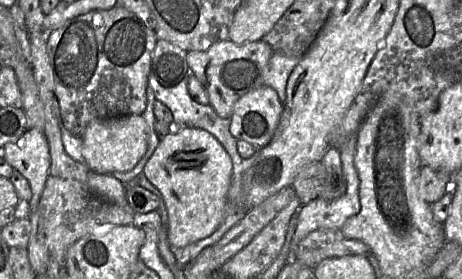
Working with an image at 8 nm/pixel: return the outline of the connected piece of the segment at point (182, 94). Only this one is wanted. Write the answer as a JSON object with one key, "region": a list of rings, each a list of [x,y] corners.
{"region":[[[188,68],[188,78],[172,87],[162,86],[153,74],[149,74],[148,86],[153,90],[155,99],[166,105],[173,115],[173,122],[177,126],[190,126],[200,128],[211,133],[224,147],[232,160],[232,177],[228,196],[236,199],[241,193],[242,174],[254,163],[254,155],[251,158],[242,158],[237,150],[237,139],[230,133],[230,119],[220,117],[211,105],[202,105],[194,101],[188,92],[188,80],[192,73]]]}

